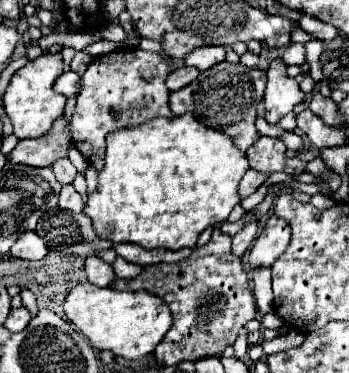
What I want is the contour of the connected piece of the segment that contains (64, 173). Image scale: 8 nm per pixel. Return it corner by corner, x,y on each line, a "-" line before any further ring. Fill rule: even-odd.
58,159
54,165
52,165
52,171
56,175
56,179
60,181
60,185
70,185
74,181
74,177
78,175
76,167
70,163
70,159

